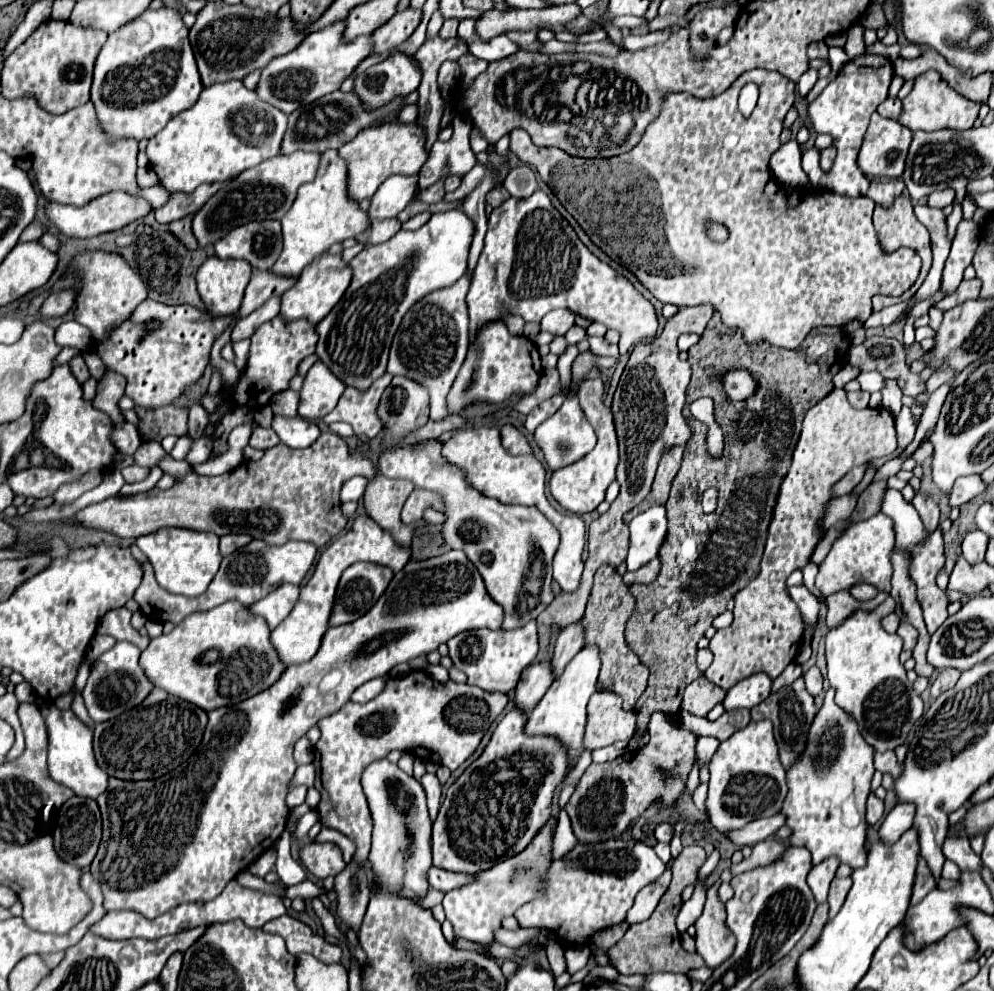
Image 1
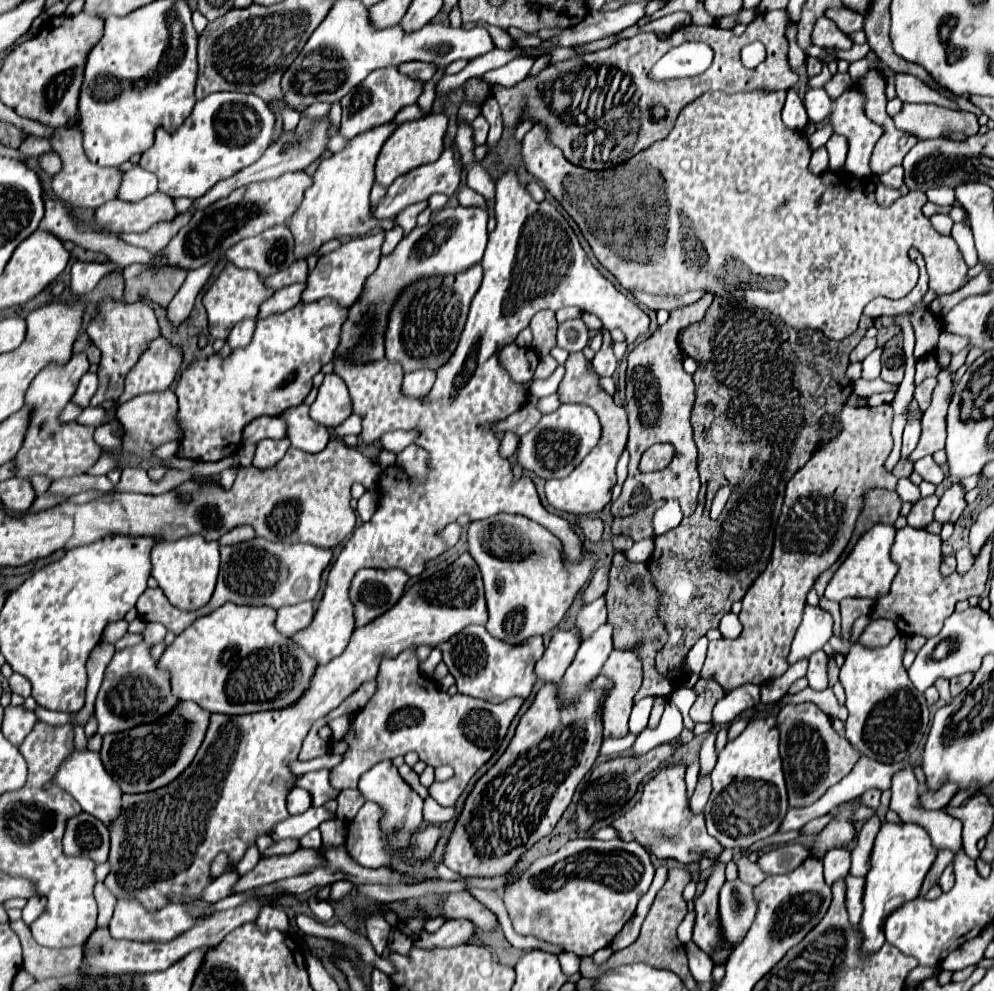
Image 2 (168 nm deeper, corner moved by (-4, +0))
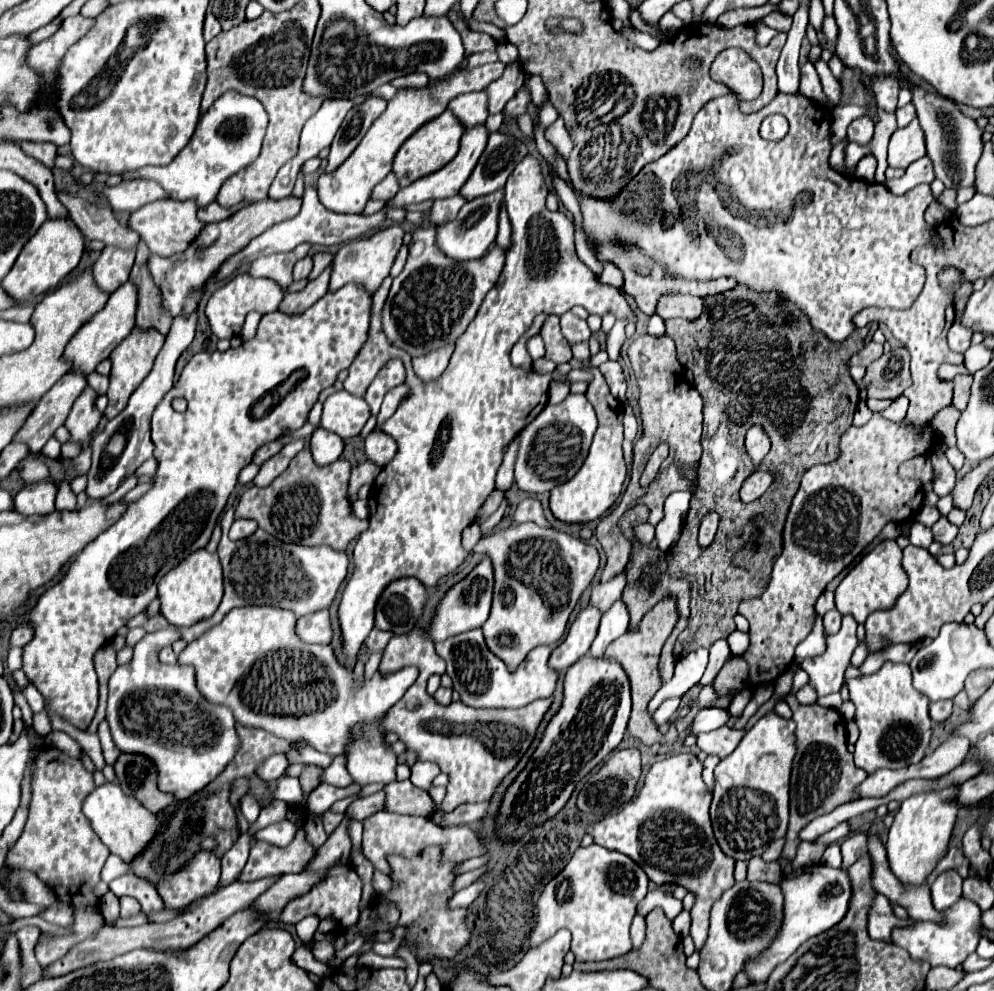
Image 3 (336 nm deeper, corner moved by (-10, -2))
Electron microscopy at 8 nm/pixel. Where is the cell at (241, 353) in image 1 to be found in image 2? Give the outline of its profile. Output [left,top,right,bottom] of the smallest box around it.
[228,318,256,350]

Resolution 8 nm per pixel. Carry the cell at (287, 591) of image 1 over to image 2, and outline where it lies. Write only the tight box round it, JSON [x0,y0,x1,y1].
[276,602,314,638]

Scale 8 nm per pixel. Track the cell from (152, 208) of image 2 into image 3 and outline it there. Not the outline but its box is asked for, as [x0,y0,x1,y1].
[130,198,204,256]

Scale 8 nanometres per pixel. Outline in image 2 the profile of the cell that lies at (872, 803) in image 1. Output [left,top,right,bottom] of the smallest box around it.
[850,816,880,876]

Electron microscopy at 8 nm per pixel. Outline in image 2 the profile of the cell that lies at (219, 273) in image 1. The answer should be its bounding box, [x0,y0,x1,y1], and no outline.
[202,262,274,340]

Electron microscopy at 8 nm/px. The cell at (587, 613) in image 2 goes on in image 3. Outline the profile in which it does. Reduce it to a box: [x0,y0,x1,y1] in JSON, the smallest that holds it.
[590,572,626,614]

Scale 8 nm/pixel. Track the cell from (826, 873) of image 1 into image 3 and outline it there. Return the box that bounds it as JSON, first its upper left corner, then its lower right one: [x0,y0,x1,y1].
[842,834,866,870]

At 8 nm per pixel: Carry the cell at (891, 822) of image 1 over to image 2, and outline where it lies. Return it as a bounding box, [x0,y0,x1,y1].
[920,782,958,810]

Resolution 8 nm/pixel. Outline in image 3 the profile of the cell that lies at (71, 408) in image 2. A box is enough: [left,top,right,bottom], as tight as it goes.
[41,436,62,459]

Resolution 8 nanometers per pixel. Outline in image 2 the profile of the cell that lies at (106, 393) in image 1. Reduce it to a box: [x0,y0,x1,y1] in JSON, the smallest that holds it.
[86,298,160,406]

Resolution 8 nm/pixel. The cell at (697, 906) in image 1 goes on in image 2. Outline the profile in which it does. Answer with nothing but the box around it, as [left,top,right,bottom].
[678,912,694,944]

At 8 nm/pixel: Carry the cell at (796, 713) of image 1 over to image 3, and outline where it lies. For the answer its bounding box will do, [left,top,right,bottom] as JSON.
[782,694,866,860]

